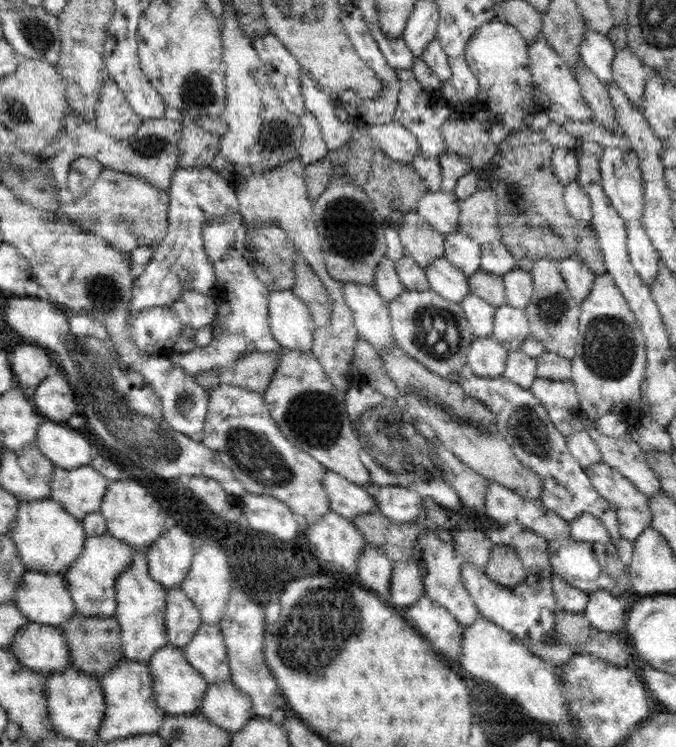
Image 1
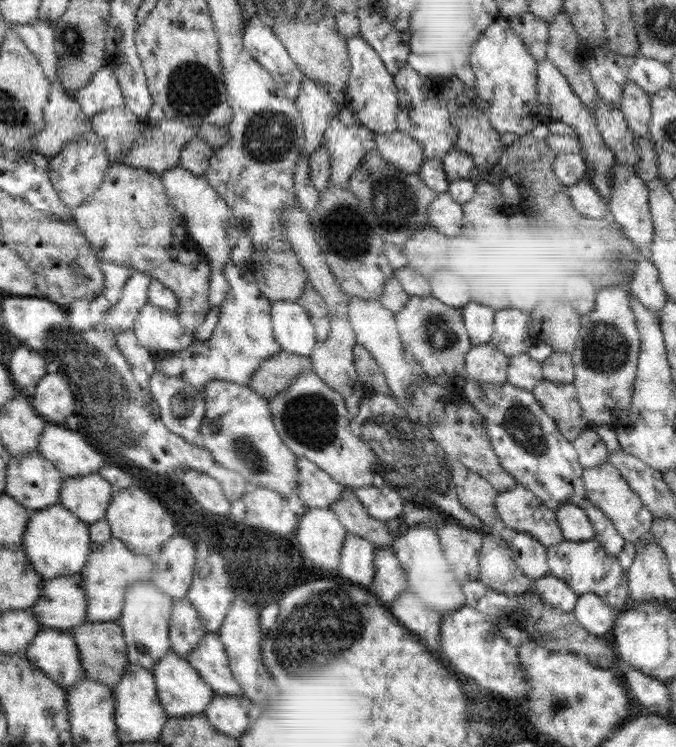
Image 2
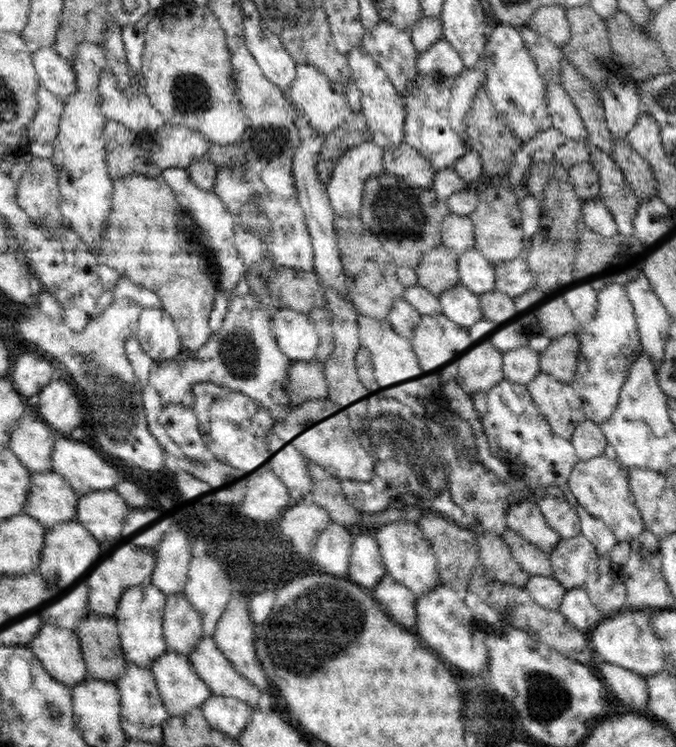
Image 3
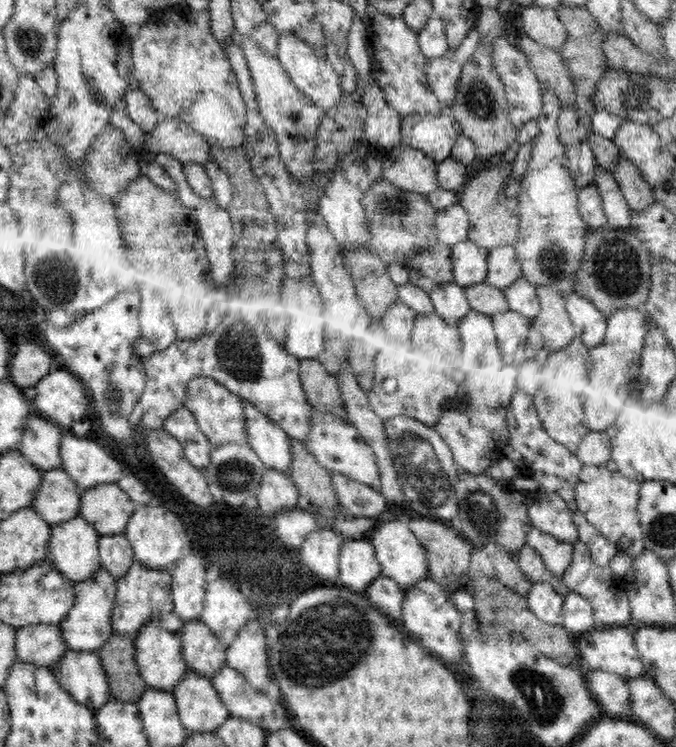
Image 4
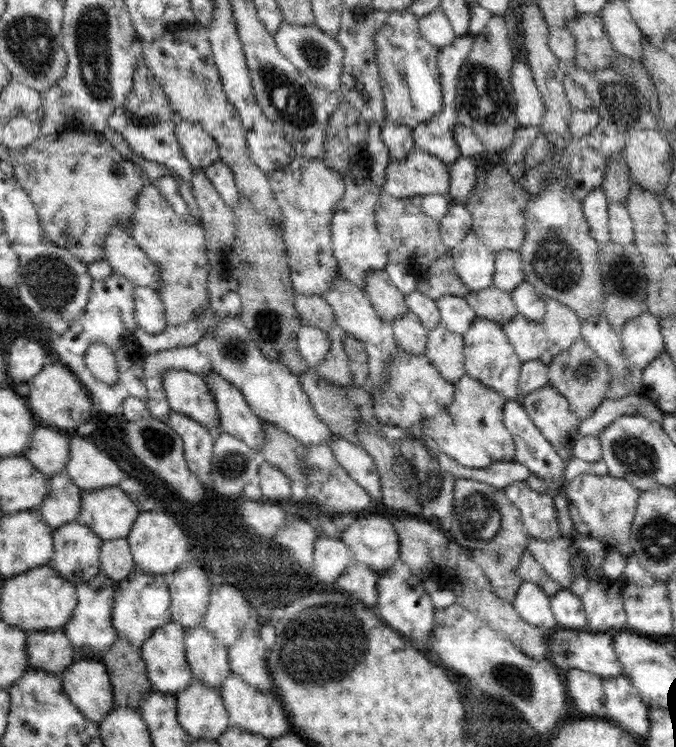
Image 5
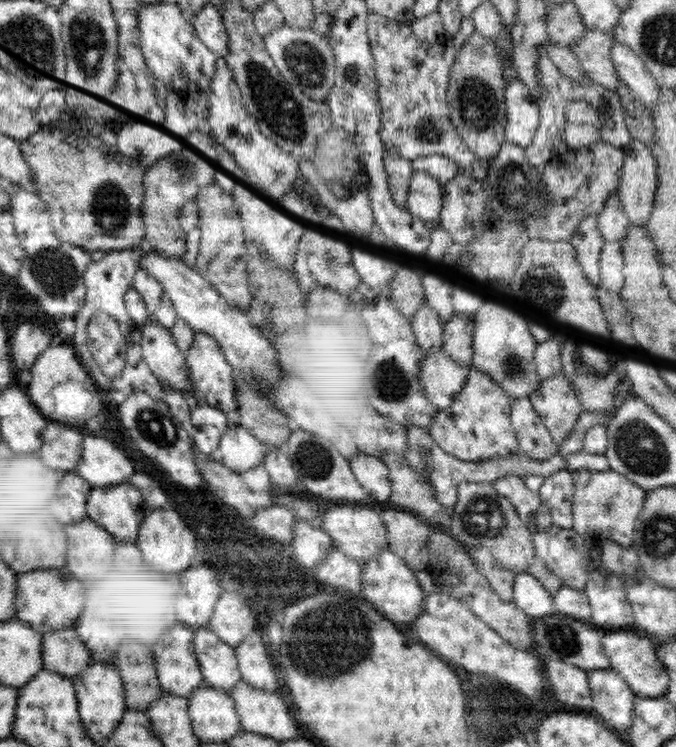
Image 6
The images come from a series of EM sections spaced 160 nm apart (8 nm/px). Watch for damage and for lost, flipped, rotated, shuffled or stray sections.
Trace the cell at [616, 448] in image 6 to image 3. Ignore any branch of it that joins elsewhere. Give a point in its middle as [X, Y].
[641, 432]

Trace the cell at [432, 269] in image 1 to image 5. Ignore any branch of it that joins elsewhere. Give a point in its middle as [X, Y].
[455, 313]

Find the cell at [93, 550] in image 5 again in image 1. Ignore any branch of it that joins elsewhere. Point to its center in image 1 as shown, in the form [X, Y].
[49, 539]

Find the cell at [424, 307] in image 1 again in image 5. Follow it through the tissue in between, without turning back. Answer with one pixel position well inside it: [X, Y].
[445, 349]

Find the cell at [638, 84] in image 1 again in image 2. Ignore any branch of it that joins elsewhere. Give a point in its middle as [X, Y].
[636, 105]

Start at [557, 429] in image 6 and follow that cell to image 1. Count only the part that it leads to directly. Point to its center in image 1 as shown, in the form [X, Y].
[561, 399]

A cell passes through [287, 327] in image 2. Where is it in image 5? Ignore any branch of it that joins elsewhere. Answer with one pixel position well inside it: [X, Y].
[313, 344]

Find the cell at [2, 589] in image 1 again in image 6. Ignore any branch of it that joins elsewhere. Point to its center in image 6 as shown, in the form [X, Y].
[50, 601]

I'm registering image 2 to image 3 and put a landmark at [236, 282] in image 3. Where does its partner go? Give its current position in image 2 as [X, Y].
[233, 277]

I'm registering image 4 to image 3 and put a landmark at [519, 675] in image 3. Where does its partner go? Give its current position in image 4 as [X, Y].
[526, 680]

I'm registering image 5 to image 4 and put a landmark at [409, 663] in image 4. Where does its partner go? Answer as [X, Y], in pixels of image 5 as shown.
[404, 662]

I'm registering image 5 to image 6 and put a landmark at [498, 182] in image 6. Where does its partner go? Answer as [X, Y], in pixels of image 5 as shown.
[507, 163]

